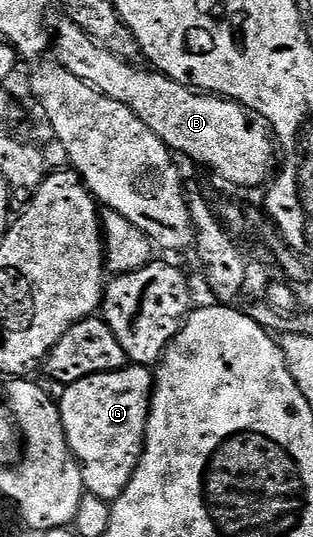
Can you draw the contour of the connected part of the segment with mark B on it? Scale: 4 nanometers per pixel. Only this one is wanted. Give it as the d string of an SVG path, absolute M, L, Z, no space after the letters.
M64 17L57 27L55 24L54 51L55 47L55 62L74 73L78 81L86 81L98 93L126 105L177 156L185 155L209 167L218 178L236 187L263 188L273 178L278 163L274 136L242 104L220 95L193 91L155 69L139 71L136 63L127 63L122 57L114 57L114 53L106 53L71 17Z

